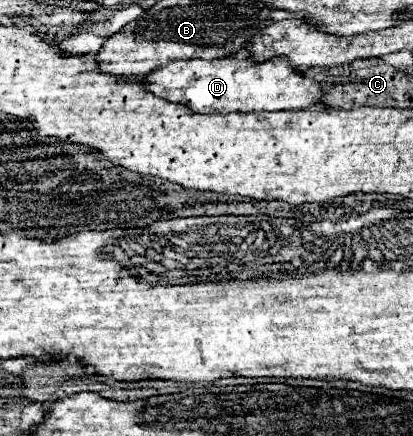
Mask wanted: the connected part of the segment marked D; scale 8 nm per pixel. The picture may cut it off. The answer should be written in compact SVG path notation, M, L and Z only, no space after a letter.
M271 58L255 64L247 60L179 60L169 66L159 66L141 78L143 88L167 102L179 102L199 114L229 114L229 112L273 112L273 110L303 110L319 104L323 92L311 78L297 74L287 58Z

